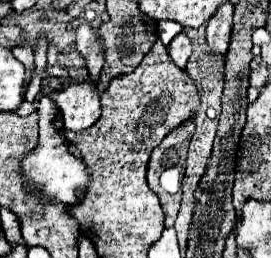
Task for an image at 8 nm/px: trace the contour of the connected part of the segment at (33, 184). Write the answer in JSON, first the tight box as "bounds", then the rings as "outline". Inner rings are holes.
{"bounds":[23,95,89,205],"outline":[[[45,95],[39,99],[39,147],[35,151],[31,151],[25,159],[23,159],[23,177],[27,181],[27,189],[29,191],[39,191],[43,195],[43,201],[61,201],[61,203],[69,203],[69,205],[77,205],[77,189],[87,189],[89,185],[89,173],[87,173],[87,165],[73,157],[67,149],[67,141],[65,141],[65,127],[63,127],[63,117],[59,113],[59,109],[55,109],[55,103]]]}

